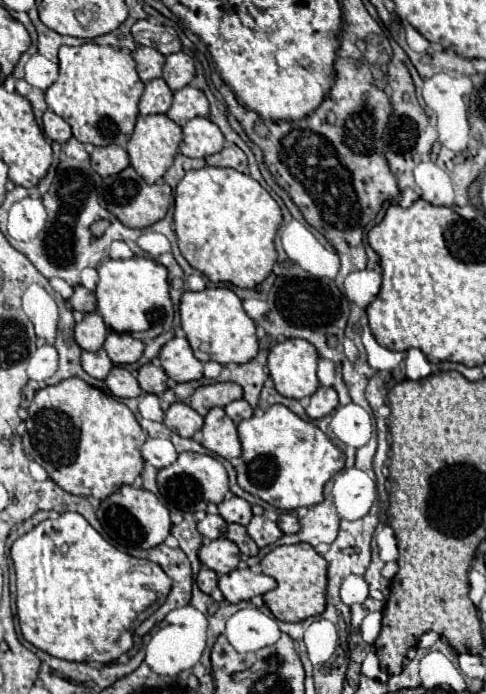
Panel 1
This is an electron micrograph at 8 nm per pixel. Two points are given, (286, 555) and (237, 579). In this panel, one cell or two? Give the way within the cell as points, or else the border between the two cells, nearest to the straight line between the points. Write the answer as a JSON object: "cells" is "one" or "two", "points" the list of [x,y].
{"cells":"two","points":[[258,568],[277,582],[274,590],[270,590],[263,595]]}

